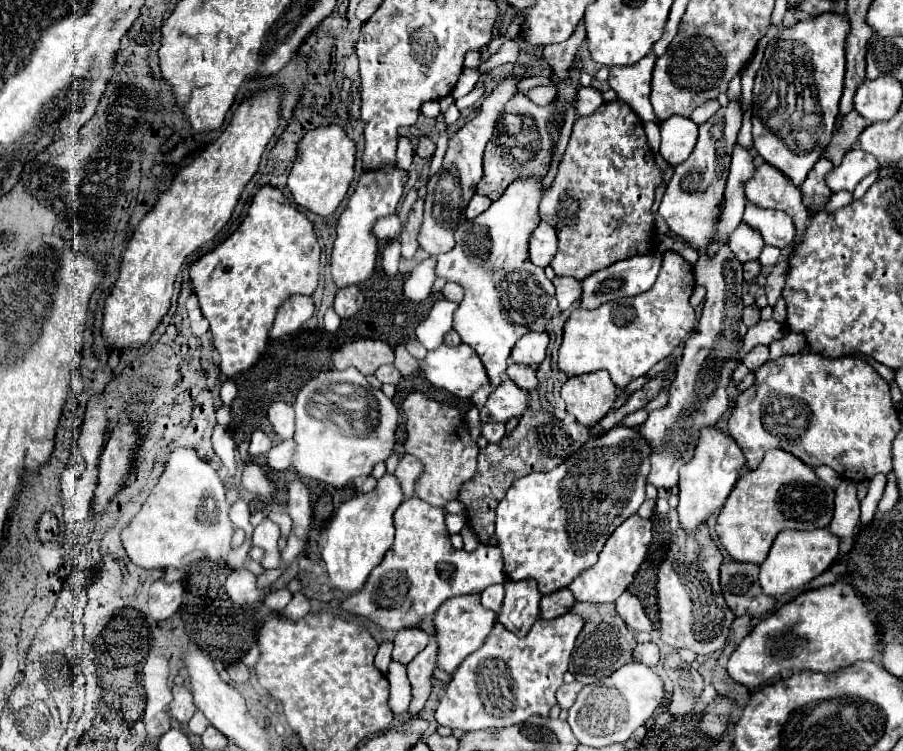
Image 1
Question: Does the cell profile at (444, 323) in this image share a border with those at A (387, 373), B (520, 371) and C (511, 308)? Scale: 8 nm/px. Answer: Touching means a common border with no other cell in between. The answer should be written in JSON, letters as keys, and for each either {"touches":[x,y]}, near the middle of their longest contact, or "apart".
{"A":"apart","B":"apart","C":{"touches":[453,316]}}

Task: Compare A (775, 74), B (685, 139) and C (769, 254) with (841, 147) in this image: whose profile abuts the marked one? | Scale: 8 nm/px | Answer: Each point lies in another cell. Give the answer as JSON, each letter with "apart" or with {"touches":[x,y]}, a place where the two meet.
{"A":{"touches":[831,137]},"B":"apart","C":"apart"}

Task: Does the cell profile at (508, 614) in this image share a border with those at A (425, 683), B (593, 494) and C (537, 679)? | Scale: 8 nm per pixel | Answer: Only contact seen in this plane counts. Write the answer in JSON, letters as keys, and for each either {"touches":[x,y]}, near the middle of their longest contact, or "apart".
{"A":"apart","B":{"touches":[527,579]},"C":{"touches":[519,635]}}

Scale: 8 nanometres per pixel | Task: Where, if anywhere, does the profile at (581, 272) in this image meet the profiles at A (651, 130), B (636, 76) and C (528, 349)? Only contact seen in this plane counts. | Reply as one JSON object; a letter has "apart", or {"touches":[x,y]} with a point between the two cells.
{"A":{"touches":[647,139]},"B":{"touches":[631,108]},"C":"apart"}

